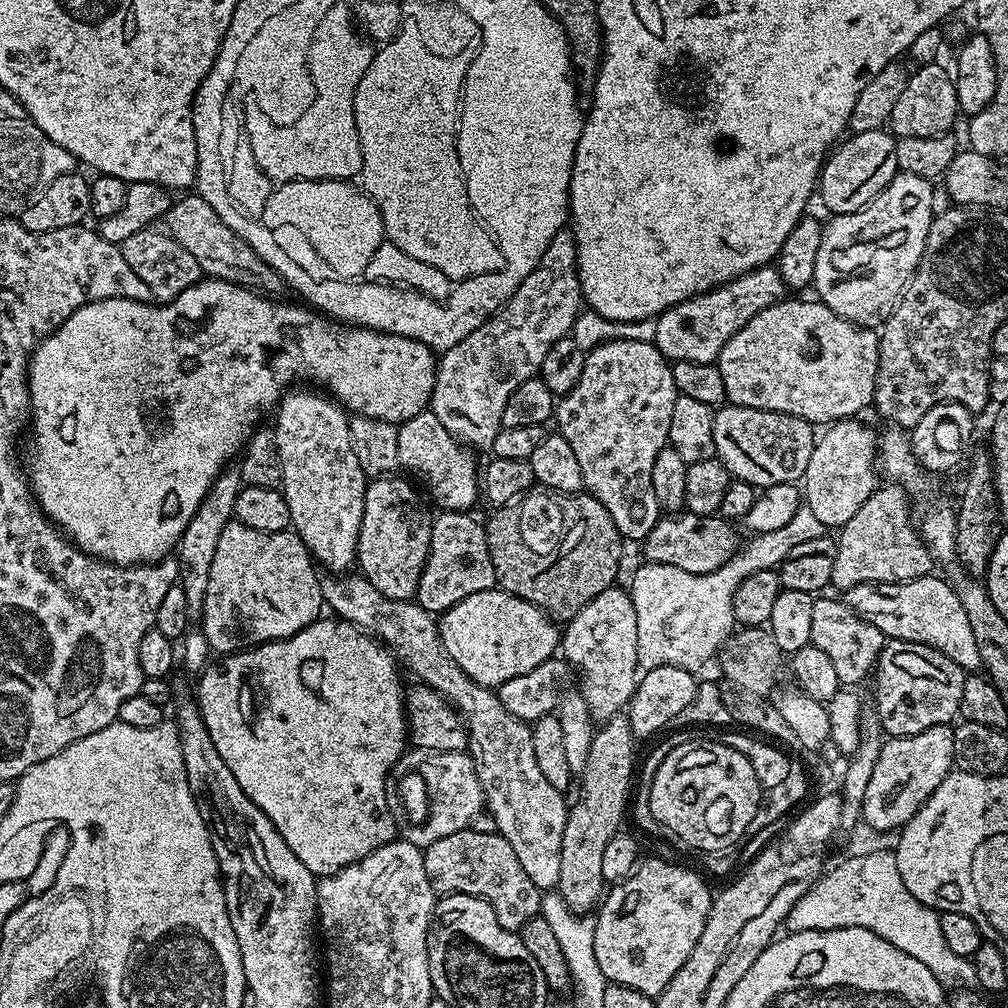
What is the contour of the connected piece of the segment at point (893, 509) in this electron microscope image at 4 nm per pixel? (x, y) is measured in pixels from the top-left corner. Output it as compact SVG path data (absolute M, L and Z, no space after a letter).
M896 484L886 486L888 487L877 487L876 491L866 499L866 502L862 503L862 506L855 511L854 516L839 529L831 583L833 589L847 590L863 584L897 584L929 575L933 571L933 558L929 554L924 540L920 537L919 531L914 527L909 493Z

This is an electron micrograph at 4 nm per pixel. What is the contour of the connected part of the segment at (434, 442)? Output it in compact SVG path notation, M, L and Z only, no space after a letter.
M428 408L399 425L398 430L398 458L401 467L420 480L441 511L471 511L471 507L480 498L480 474L478 464L476 468L474 462L475 455L454 439Z

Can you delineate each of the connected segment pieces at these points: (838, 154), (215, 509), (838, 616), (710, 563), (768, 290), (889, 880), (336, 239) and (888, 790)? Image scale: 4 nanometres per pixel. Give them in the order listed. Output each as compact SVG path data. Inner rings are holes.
M879 128L851 133L841 139L827 153L818 181L818 200L829 208L829 213L841 216L857 212L876 197L894 179L896 167L897 137L891 131Z
M239 467L225 468L210 486L206 498L202 498L198 510L194 510L194 518L190 518L182 538L175 546L174 559L180 567L178 586L186 592L189 621L199 621L200 615L204 613L206 586L210 586L210 565L214 562L214 549L218 546L218 537L221 536L222 530L226 530L226 526L233 523L234 502L238 498L241 487Z
M829 594L821 595L814 599L814 611L812 611L810 638L818 650L825 652L838 674L841 685L858 686L864 678L873 673L876 660L884 649L886 637L878 626L870 626L866 618L854 614L850 606L842 598L836 600Z
M687 510L679 514L668 514L657 520L650 530L650 534L642 541L644 548L643 559L650 564L665 564L666 566L678 566L678 570L686 570L686 574L710 574L718 570L731 556L736 555L742 547L741 533L735 532L733 525L723 516L696 516Z
M774 266L755 268L730 282L718 285L709 292L698 294L689 300L670 306L661 316L655 317L656 349L669 362L706 362L715 364L720 356L722 346L754 318L766 306L777 304L785 299L784 279Z
M895 851L864 852L834 865L829 872L827 869L812 889L794 902L786 921L788 932L838 930L850 926L870 930L878 934L878 938L886 938L890 946L898 946L902 954L918 958L945 986L968 986L976 979L971 959L954 954L954 950L946 946L936 909L918 902L918 898L906 890L906 882L902 882L902 874L898 874Z
M291 180L276 184L259 219L298 266L309 267L309 244L332 271L329 273L340 278L363 277L374 250L386 240L378 206L367 192L346 180Z
M947 724L930 726L922 734L894 736L885 739L880 746L874 774L870 774L870 786L866 786L866 798L862 813L863 823L876 832L899 830L908 819L938 790L938 786L953 771L954 734Z

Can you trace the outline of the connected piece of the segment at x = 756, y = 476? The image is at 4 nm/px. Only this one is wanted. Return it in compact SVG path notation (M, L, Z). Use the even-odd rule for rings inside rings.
M729 403L717 407L715 413L715 459L723 464L729 477L753 484L758 490L803 481L818 437L817 429L807 420L785 412L767 412Z

